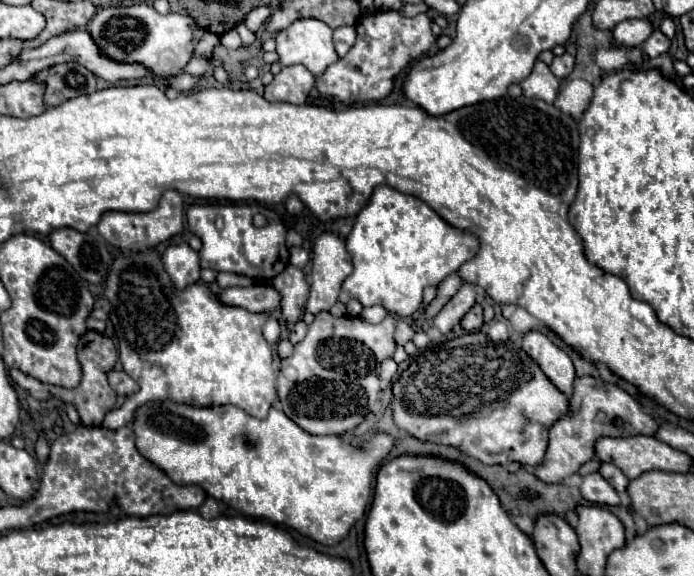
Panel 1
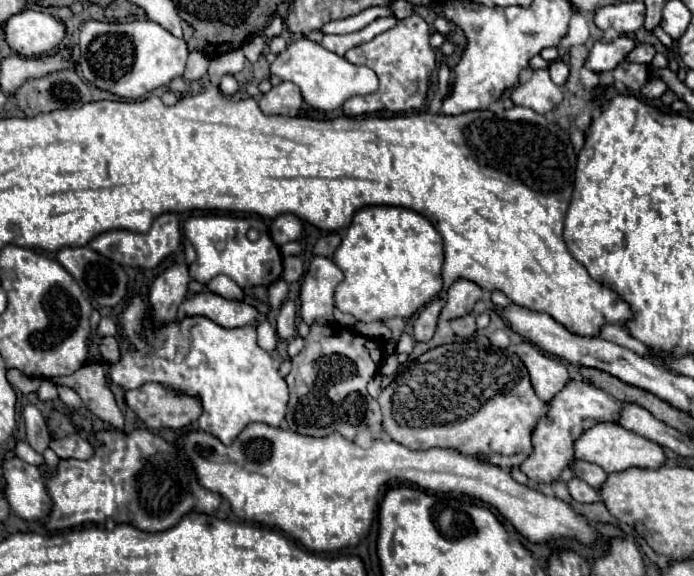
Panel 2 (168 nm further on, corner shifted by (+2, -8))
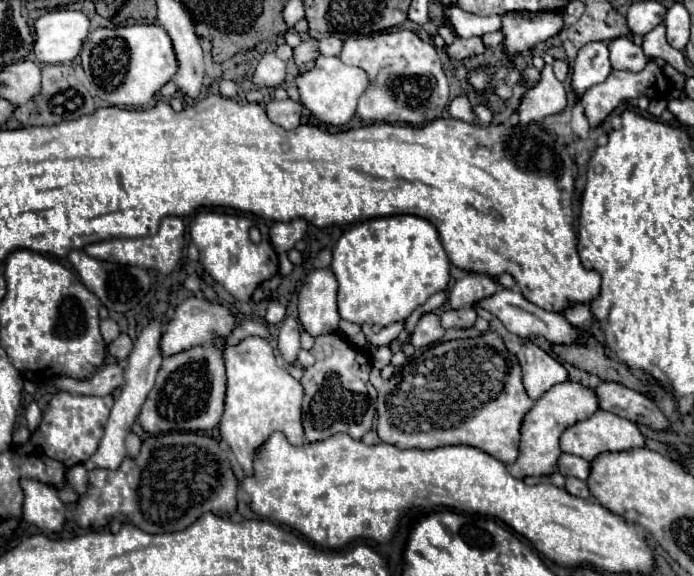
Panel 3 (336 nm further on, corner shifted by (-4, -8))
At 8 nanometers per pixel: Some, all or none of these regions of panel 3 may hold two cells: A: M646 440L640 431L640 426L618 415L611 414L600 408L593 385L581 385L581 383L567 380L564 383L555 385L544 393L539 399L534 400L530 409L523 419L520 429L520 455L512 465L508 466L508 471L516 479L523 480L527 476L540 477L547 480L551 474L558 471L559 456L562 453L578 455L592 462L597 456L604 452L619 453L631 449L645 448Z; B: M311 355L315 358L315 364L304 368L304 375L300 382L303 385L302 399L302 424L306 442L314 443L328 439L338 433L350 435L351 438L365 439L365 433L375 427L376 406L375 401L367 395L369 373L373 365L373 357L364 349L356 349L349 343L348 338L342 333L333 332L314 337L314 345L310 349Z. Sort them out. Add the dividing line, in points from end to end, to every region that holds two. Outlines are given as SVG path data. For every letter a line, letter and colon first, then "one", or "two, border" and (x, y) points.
A: two, border (599, 407), (591, 416), (576, 422), (560, 436), (559, 445), (562, 452)
B: one

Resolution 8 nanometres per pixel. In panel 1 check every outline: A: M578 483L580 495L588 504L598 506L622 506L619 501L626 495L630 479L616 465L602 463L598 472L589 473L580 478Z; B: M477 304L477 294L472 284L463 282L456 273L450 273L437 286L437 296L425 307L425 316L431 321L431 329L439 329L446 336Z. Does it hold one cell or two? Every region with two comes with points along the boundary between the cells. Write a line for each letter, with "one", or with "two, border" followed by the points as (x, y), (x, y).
A: two, border (598, 471), (610, 484), (621, 496)
B: two, border (464, 282), (432, 317), (431, 321)

